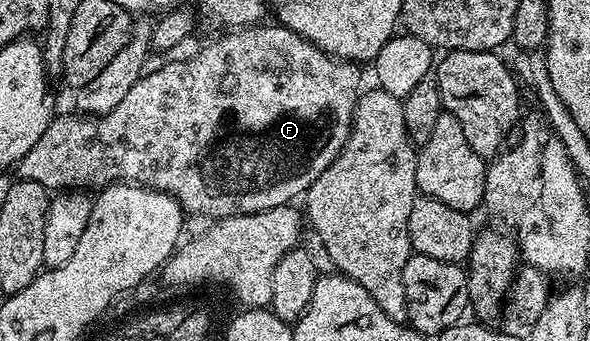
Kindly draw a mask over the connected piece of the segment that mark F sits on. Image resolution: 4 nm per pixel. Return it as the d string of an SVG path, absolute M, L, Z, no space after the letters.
M277 22L266 23L227 31L225 33L227 36L222 36L211 44L203 43L199 53L190 61L173 60L171 64L158 66L155 72L147 71L138 79L136 86L132 86L132 90L124 94L121 102L112 106L108 114L97 119L86 114L55 115L48 130L40 134L40 142L36 142L36 146L32 146L32 150L28 150L28 154L24 154L24 158L18 160L17 179L40 182L40 186L51 190L91 190L90 188L101 190L115 182L136 184L139 188L154 188L158 192L170 193L182 205L183 213L206 214L215 218L256 214L290 204L297 196L299 199L309 190L312 182L316 182L316 178L320 178L320 174L324 174L324 170L332 166L344 142L348 142L350 129L354 127L354 111L362 88L360 87L362 76L358 73L357 63L328 55L322 48L317 48L311 40L306 40L300 34L282 27Z

